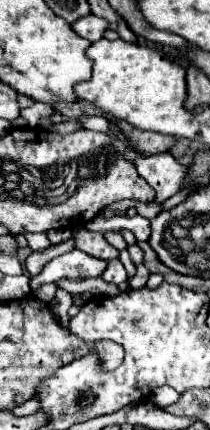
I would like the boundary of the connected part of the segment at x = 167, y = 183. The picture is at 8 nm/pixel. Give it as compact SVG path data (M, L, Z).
M126 148L124 158L134 164L140 178L144 178L156 192L152 204L162 204L180 188L180 178L186 174L186 166L178 164L172 154L158 154L158 156L138 156L134 150Z

